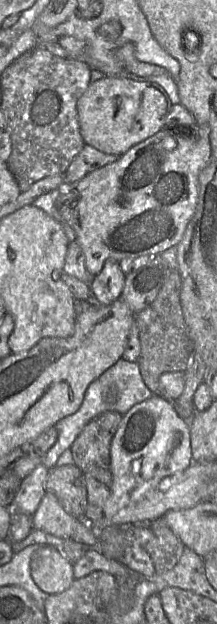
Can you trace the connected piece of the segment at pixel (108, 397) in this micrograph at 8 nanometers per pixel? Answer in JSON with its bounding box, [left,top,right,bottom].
[42,358,152,469]

